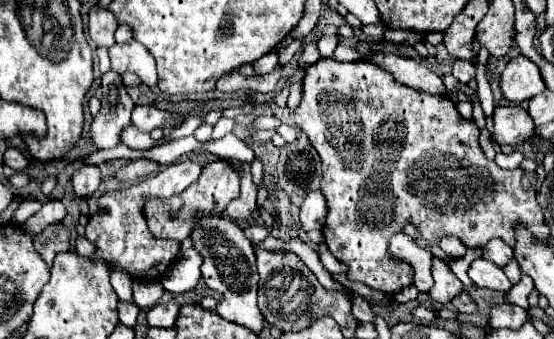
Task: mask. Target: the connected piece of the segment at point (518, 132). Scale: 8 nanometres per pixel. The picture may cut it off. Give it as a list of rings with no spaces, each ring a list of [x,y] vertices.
[[[499,105],[493,113],[493,141],[497,145],[519,145],[533,135],[533,121],[519,105]]]

